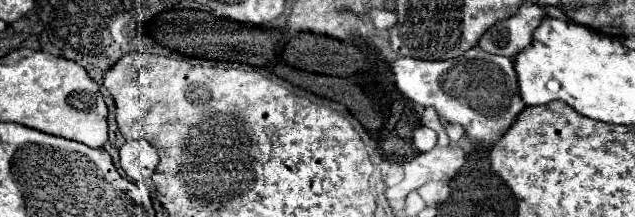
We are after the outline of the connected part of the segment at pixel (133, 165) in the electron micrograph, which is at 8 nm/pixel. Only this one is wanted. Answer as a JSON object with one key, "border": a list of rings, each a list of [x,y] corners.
{"border":[[[147,139],[137,141],[125,141],[119,149],[121,155],[121,169],[137,181],[145,181],[155,173],[155,167],[159,163],[157,149]]]}

